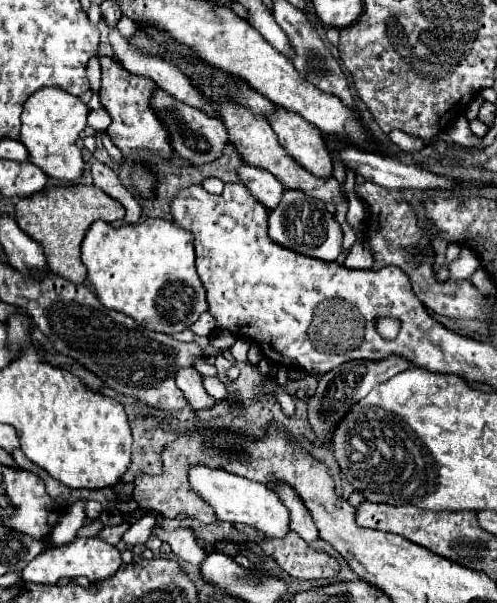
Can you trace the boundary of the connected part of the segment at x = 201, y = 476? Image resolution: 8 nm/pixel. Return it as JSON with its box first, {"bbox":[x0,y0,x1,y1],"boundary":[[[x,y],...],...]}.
{"bbox":[188,465,290,539],"boundary":[[[204,465],[190,467],[188,479],[190,479],[192,489],[204,501],[208,501],[208,505],[214,507],[218,519],[230,521],[230,523],[240,523],[240,525],[250,525],[250,527],[262,531],[266,537],[278,537],[280,539],[290,531],[288,509],[284,507],[280,497],[276,497],[276,493],[272,489],[264,487],[262,483],[252,483],[246,477],[228,473],[224,469],[210,469]]]}

